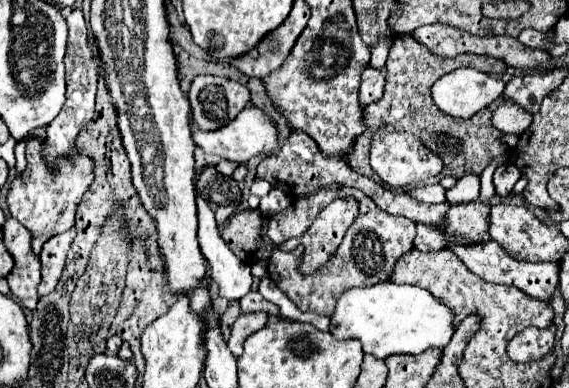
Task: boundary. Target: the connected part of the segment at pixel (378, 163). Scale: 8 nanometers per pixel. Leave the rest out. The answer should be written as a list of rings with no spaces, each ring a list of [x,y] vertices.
[[[377,133],[373,135],[371,145],[371,167],[389,187],[397,189],[437,177],[443,171],[443,161],[435,153],[427,151],[427,147],[411,133]]]

